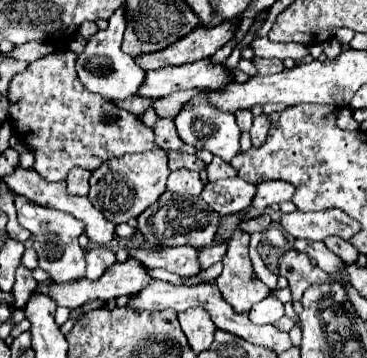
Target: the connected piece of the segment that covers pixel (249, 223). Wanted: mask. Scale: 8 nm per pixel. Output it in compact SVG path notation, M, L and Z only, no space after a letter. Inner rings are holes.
M263 214L263 216L251 218L251 220L243 220L239 224L239 228L245 230L245 232L249 232L249 234L253 234L253 232L265 232L269 228L269 224L271 224L271 218L267 214Z

